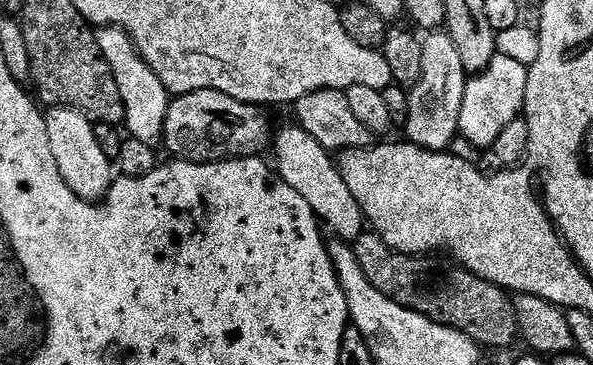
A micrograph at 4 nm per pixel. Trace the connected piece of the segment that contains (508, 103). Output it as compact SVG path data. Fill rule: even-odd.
M497 55L478 75L466 82L463 107L459 109L459 135L480 149L492 148L494 141L525 109L528 67L519 65L512 57Z

